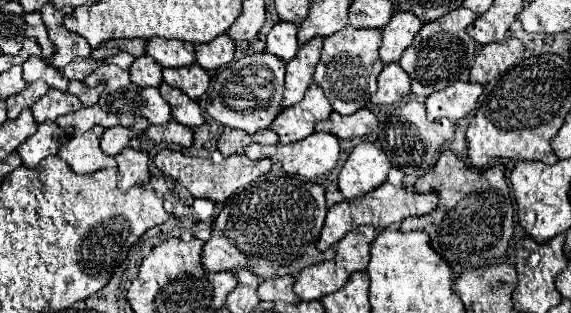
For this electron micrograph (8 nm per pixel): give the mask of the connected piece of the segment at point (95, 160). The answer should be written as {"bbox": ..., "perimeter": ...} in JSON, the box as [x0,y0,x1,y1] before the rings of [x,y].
{"bbox":[58,126,116,174],"perimeter":[[[96,126],[80,136],[72,136],[58,152],[76,174],[92,174],[100,168],[116,166],[116,160],[100,150],[100,138],[104,128]]]}

